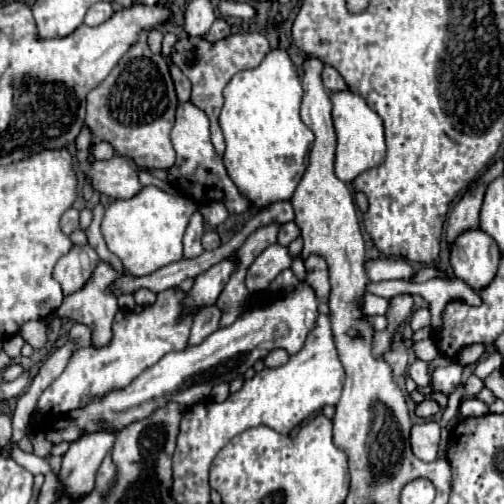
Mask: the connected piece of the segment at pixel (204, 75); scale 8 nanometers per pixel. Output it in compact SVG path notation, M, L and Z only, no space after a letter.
M253 32L231 34L229 38L223 38L217 42L209 42L203 36L185 36L185 38L179 38L171 50L171 62L191 80L191 86L193 86L191 102L209 116L211 140L219 156L223 156L225 152L223 134L219 130L219 112L221 112L221 98L223 98L221 92L225 84L233 78L233 74L241 70L257 68L269 50L271 48L267 38L263 34L253 34Z

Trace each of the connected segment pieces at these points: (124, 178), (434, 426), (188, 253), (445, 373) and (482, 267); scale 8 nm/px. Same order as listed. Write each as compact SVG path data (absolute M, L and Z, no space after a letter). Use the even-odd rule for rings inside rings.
M83 126L81 134L77 136L77 150L83 172L93 178L93 188L101 194L111 198L133 198L143 188L139 182L139 170L125 158L113 156L109 160L97 160L93 164L87 162L87 148L89 148L89 128Z
M435 420L415 424L411 428L411 450L423 462L433 462L439 452L441 428Z
M199 208L193 212L191 220L189 220L189 226L185 230L185 238L183 238L183 244L185 244L185 258L195 258L203 252L201 248L201 236L203 236L203 214L199 212Z
M445 366L445 368L435 368L433 372L433 390L451 394L461 382L461 366Z
M481 228L465 230L451 244L453 272L471 288L483 288L495 278L499 258L497 242Z

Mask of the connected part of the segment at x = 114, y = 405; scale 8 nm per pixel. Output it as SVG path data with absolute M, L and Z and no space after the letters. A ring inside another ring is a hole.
M301 282L293 292L289 292L285 298L277 300L269 306L255 306L251 310L245 310L241 318L237 318L231 326L215 330L211 336L207 336L197 346L187 346L181 352L171 352L165 358L161 358L155 366L145 370L141 376L137 376L127 388L115 390L109 396L91 402L87 408L71 412L67 418L59 418L53 424L53 430L47 432L47 438L57 442L73 442L79 440L85 432L95 430L121 430L123 426L147 418L157 408L165 406L167 402L177 402L185 408L207 400L211 394L211 388L219 382L231 382L235 376L245 374L247 368L251 368L259 358L265 358L273 348L285 348L289 352L297 352L309 332L315 328L317 322L317 296ZM285 322L289 326L289 334L283 338L275 338L277 324Z

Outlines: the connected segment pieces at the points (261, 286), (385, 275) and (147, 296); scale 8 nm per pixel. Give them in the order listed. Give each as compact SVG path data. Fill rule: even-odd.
M273 244L265 248L247 270L247 278L245 278L247 290L249 292L267 290L269 284L277 278L277 274L289 268L293 260L295 256L291 256L289 250L281 244Z
M373 260L365 264L367 276L371 282L381 282L381 280L411 280L417 274L417 266L413 266L407 260Z
M141 288L141 290L137 290L137 292L133 294L133 298L135 298L135 302L137 302L139 306L149 306L149 304L155 302L157 294L151 292L151 290L147 290L147 288Z

